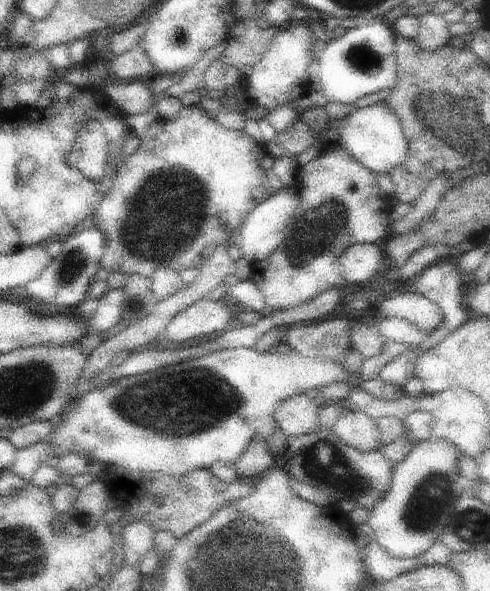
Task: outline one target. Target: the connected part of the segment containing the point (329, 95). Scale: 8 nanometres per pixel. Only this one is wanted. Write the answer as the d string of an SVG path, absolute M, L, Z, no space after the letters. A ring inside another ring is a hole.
M360 21L360 27L348 29L342 37L320 45L316 55L320 57L320 85L326 95L326 103L350 105L364 95L380 93L380 91L394 91L396 87L396 41L394 29L390 23Z

